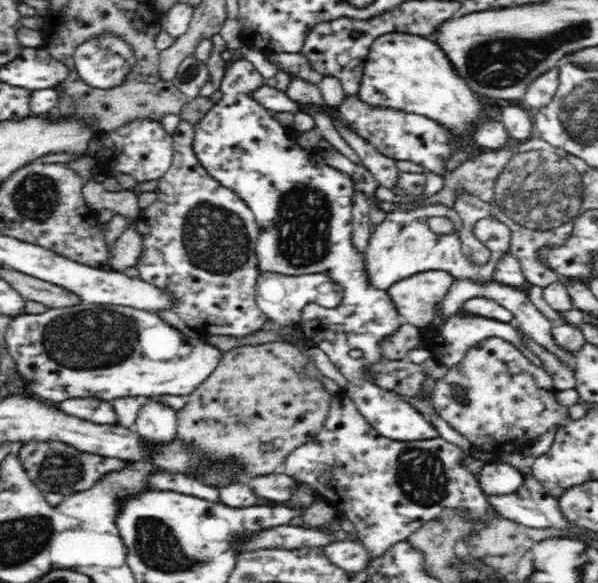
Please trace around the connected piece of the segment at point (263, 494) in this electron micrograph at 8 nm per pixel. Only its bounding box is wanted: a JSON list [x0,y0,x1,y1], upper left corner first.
[246,472,298,501]

